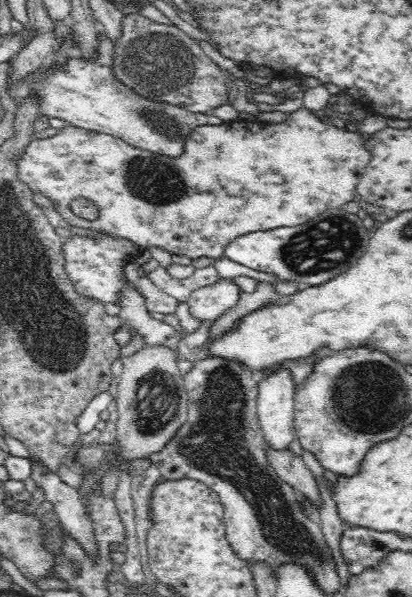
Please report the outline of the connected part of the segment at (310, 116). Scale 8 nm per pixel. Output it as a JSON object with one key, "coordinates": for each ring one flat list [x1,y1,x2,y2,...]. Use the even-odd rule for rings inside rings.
{"coordinates":[[303,108,293,112,286,121,278,124,263,118,253,122,242,120,223,125,198,126,197,129,191,129,190,134,187,134,184,153,181,154,181,157,167,157,155,152,136,149,136,147,128,145,113,135,94,133,94,131,84,130,66,121,65,129,52,128,43,135,36,135,28,146,21,149,21,153,16,157,16,176,22,179,31,191,34,190,36,194,43,193,52,199,56,210,74,227,97,230,100,233,127,239,148,250,152,247,160,247,160,249,166,249,173,255,189,257,190,260,199,260,202,257,221,260,226,257,226,247,242,235,272,231,278,227,306,226,306,223,309,225,316,217,320,217,326,211,342,210,345,205,356,202,358,192,355,185,357,179,360,174,364,173,366,167,370,167,372,156,370,156,368,149,364,149,362,146,362,136,350,133,342,127,338,129,336,125,338,125,338,121,327,116,324,117,322,112],[81,198,91,200,93,204,98,206,98,210,95,211,95,218,83,218,72,211,72,203]]}

